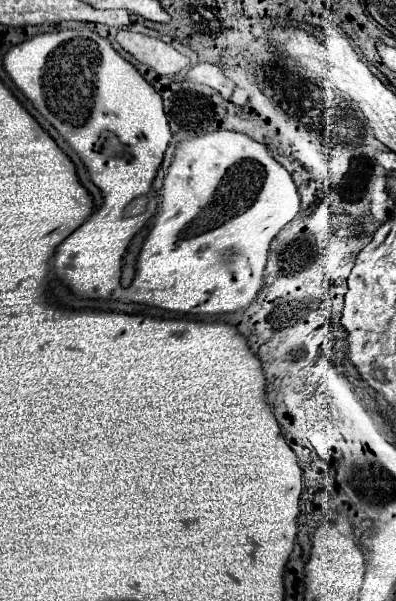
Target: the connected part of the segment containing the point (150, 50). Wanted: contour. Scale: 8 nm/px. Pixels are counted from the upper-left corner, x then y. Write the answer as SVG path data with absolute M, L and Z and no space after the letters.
M120 30L116 36L116 42L128 54L132 54L138 62L150 66L158 74L176 74L190 64L190 60L184 54L180 54L176 48L172 48L170 44L166 44L158 38Z

